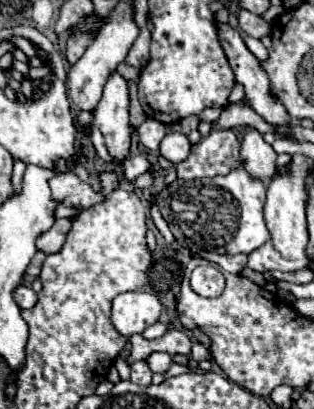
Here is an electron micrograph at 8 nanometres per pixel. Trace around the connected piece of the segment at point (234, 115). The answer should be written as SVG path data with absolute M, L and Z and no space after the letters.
M240 101L234 105L228 105L222 109L222 115L218 119L218 127L222 129L236 129L236 127L254 127L260 133L274 133L274 129L270 129L270 125L266 125L266 121L262 121L262 117L258 117L248 103Z

